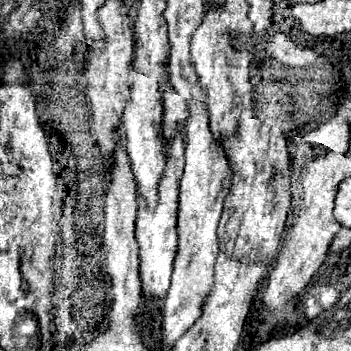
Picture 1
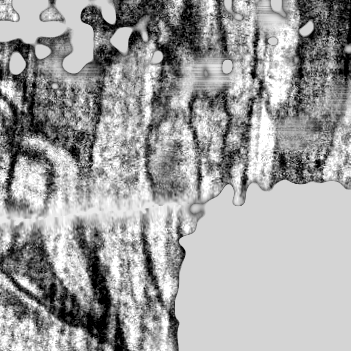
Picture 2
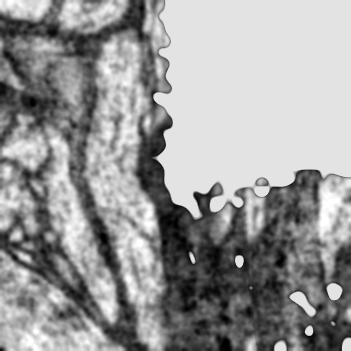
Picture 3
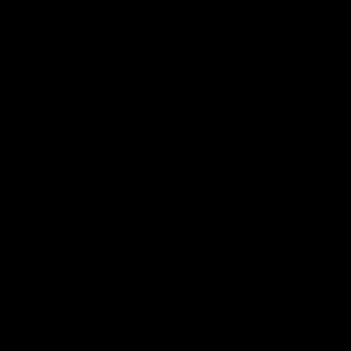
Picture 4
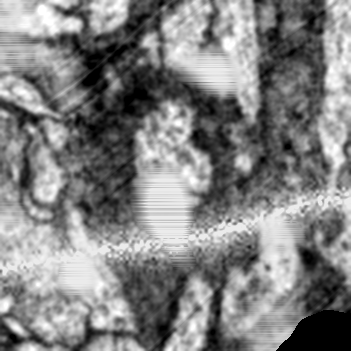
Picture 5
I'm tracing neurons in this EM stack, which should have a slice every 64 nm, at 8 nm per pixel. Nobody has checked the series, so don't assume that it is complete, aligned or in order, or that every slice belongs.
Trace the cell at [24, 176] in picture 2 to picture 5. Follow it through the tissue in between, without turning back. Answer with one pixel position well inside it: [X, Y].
[47, 183]

